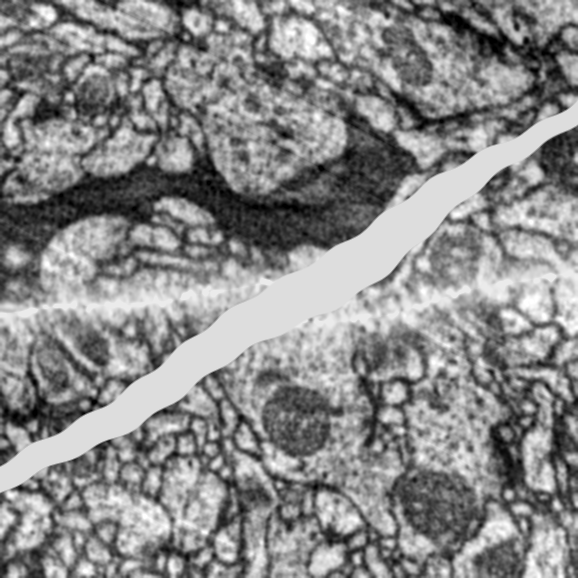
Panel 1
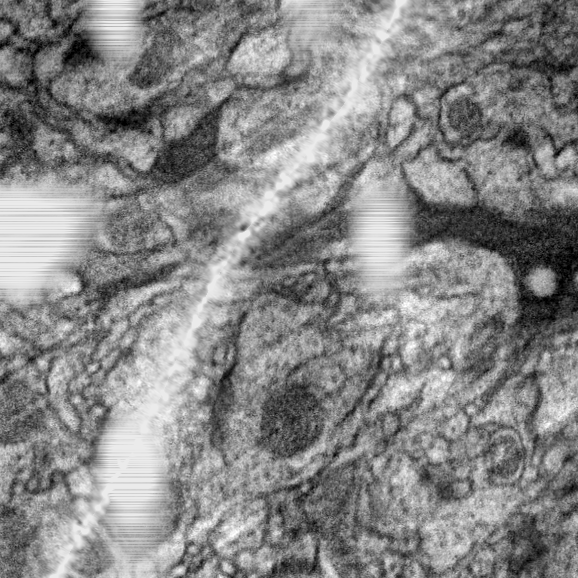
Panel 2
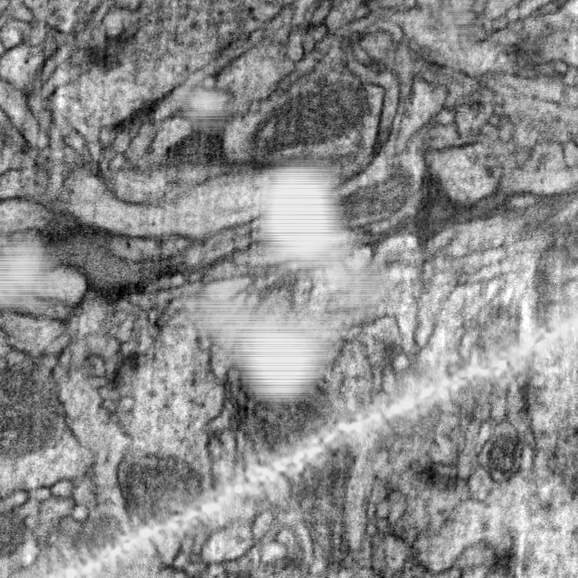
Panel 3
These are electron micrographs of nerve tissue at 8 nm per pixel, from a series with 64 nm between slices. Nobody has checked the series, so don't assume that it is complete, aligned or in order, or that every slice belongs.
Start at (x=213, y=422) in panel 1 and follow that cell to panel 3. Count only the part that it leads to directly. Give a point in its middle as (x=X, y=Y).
(x=442, y=349)

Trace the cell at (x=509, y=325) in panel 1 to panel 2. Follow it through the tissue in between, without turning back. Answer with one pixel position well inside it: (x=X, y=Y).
(x=72, y=307)

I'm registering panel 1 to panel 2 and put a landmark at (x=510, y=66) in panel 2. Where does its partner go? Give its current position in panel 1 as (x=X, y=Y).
(x=47, y=48)

